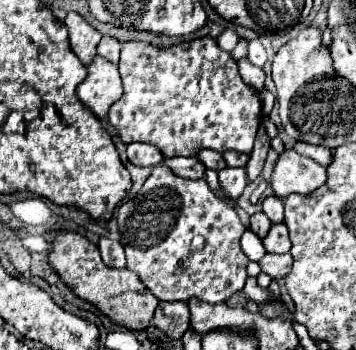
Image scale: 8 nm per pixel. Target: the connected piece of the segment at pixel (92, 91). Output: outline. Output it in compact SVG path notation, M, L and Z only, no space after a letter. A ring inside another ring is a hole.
M96 56L88 66L86 80L76 90L80 102L98 118L104 118L110 106L122 96L122 82L118 66L102 56Z

